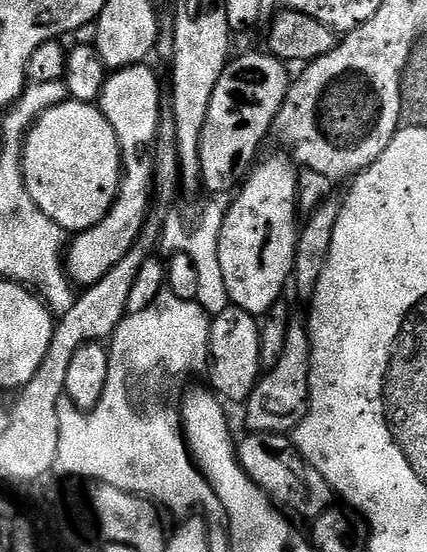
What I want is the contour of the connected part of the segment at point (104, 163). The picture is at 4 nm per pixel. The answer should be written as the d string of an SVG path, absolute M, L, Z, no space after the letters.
M64 101L62 105L47 110L30 129L25 140L23 168L27 191L37 206L67 231L89 231L100 226L97 224L108 218L109 209L121 187L121 148L108 116L97 108L96 104L88 105L82 101Z

